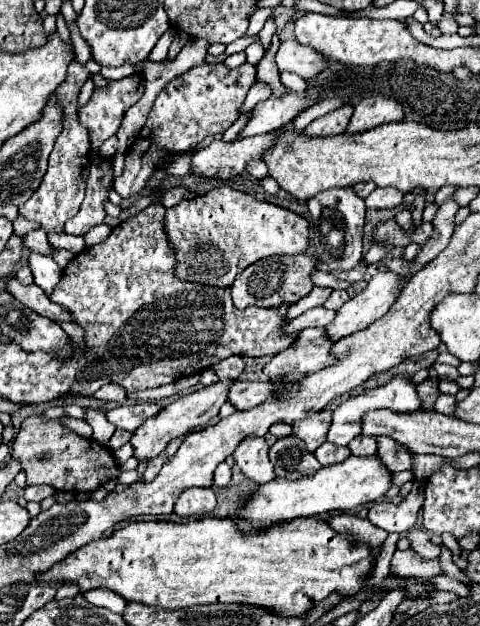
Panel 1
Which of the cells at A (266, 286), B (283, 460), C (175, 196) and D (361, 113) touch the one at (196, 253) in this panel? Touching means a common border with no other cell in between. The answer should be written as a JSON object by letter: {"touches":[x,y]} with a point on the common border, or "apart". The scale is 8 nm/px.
{"A":{"touches":[264,258]},"B":"apart","C":{"touches":[174,204]},"D":"apart"}

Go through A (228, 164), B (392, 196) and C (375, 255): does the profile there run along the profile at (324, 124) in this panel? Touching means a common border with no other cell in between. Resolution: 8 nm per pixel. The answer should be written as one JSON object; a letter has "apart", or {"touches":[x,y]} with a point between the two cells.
{"A":"apart","B":"apart","C":"apart"}

